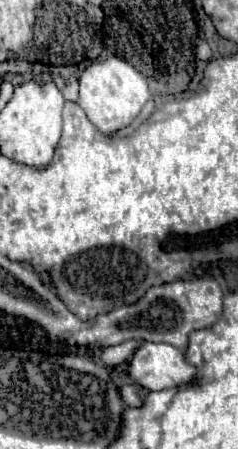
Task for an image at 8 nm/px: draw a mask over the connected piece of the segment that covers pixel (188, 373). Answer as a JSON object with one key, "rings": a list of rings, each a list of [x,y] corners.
{"rings":[[[145,342],[129,364],[129,376],[143,388],[157,392],[193,382],[197,368],[187,362],[183,348]]]}

